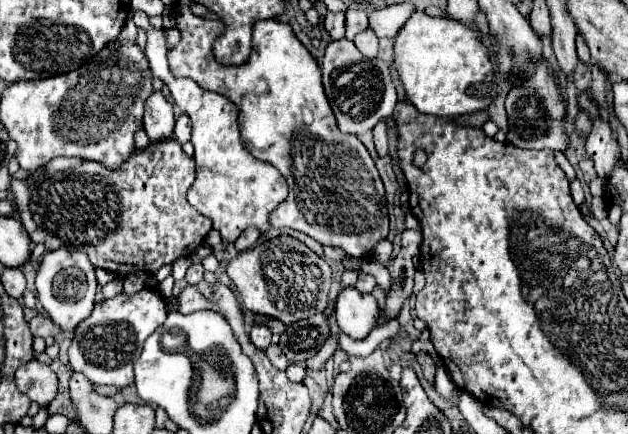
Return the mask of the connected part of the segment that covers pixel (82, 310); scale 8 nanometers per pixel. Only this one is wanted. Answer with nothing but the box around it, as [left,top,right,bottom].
[37,249,97,329]

